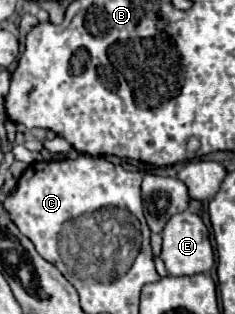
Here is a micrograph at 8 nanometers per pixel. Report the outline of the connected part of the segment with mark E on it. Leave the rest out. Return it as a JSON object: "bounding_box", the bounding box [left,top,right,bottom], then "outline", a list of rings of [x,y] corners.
{"bounding_box":[160,211,214,275],"outline":[[[184,211],[170,217],[170,221],[166,223],[162,231],[162,237],[164,237],[164,243],[162,243],[160,259],[164,261],[170,275],[196,275],[196,273],[206,273],[212,269],[214,265],[212,243],[210,243],[204,221],[196,213]]]}

